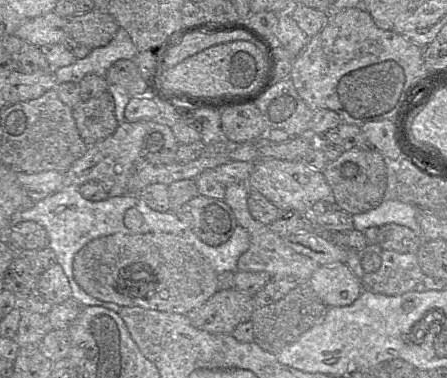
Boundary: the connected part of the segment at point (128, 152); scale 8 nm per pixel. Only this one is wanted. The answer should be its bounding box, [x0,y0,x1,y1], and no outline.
[62,120,156,194]

